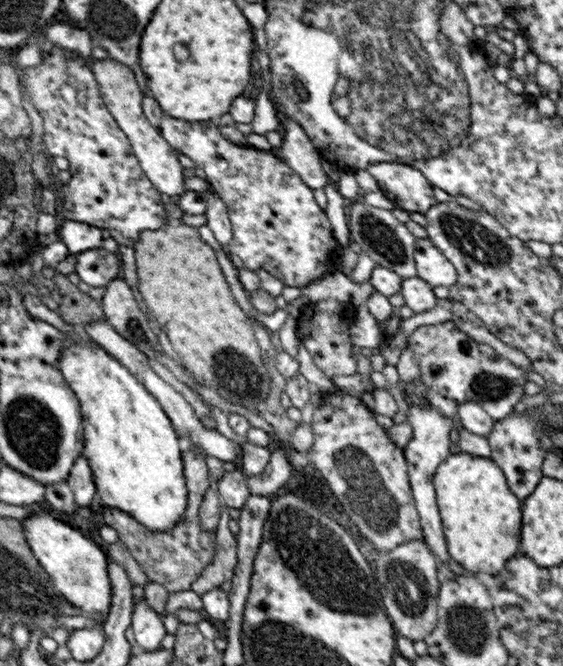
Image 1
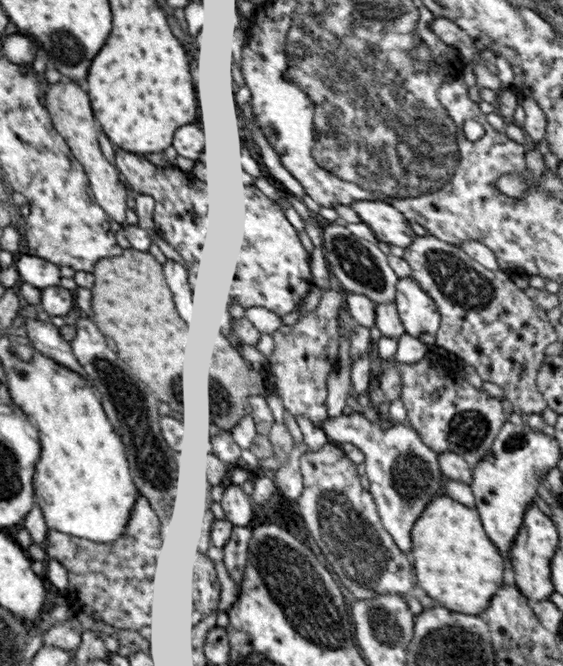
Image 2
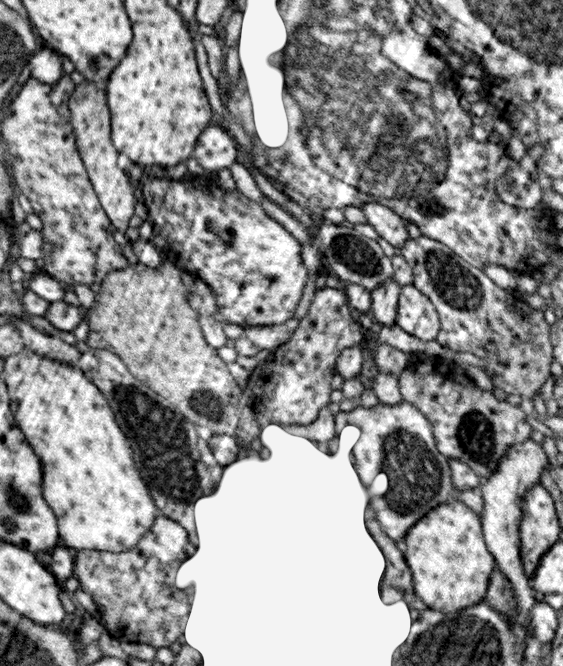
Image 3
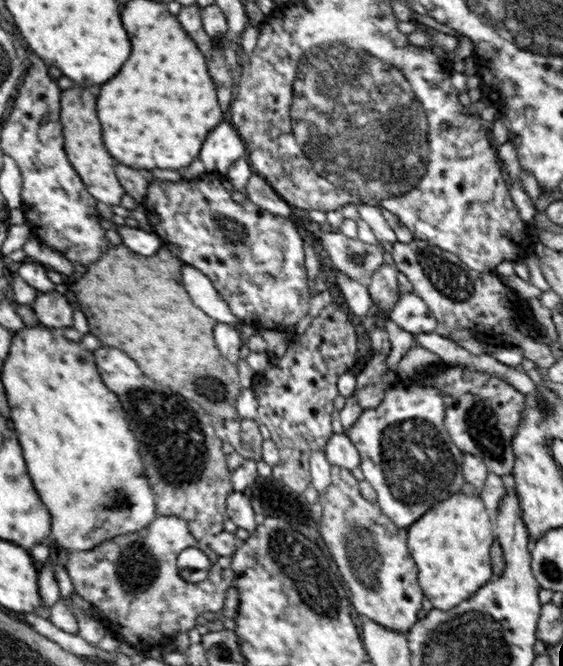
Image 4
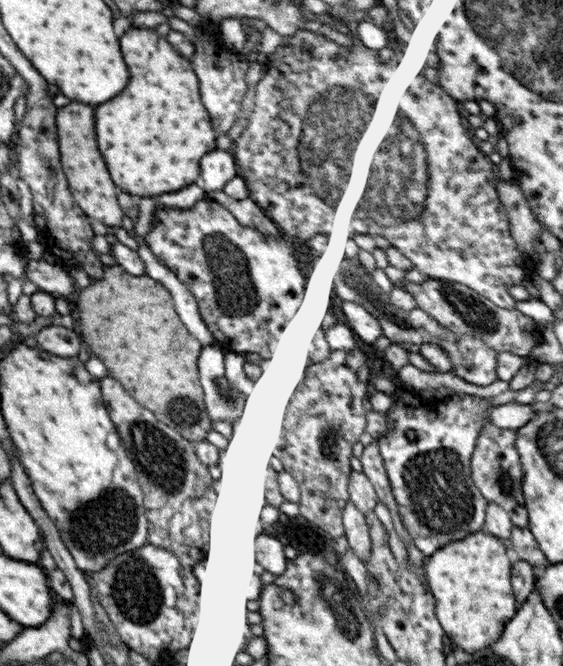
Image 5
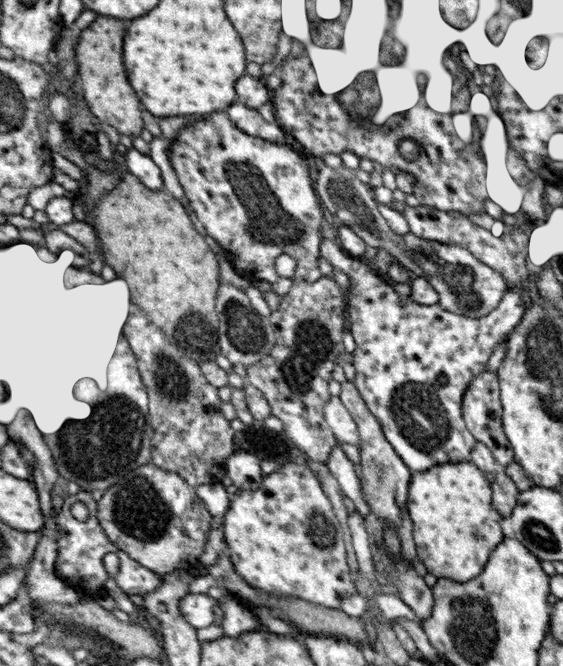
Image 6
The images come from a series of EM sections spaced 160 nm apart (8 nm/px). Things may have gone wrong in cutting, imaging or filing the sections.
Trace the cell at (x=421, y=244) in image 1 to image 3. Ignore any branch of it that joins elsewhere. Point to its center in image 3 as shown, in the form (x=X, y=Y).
(x=415, y=313)

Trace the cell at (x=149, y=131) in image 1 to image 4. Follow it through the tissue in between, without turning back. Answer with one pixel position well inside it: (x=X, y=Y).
(x=82, y=134)

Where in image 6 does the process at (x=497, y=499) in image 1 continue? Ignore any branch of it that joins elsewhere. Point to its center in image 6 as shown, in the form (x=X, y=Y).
(x=455, y=526)

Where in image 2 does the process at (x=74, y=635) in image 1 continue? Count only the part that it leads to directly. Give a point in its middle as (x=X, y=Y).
(x=51, y=663)

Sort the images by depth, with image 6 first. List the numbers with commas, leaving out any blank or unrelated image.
6, 5, 4, 3, 2, 1

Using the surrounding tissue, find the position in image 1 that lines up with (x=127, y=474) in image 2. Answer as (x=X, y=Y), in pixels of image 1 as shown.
(x=165, y=443)

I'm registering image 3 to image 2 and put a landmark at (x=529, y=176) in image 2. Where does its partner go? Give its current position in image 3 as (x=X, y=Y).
(x=522, y=179)

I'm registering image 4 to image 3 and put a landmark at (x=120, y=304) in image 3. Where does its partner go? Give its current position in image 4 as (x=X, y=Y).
(x=121, y=295)

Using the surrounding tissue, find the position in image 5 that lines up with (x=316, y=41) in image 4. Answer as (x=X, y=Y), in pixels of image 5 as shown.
(x=323, y=67)

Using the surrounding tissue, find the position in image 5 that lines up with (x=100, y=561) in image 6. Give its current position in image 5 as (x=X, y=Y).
(x=101, y=645)

